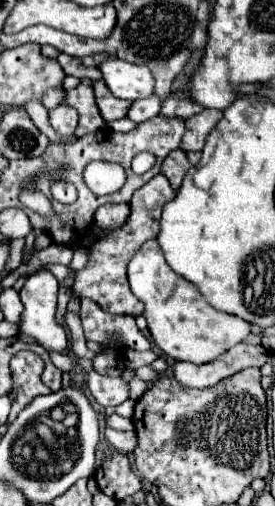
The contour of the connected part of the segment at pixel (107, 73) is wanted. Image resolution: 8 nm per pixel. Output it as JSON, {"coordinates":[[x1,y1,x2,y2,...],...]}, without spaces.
{"coordinates":[[106,59,98,65,102,71,102,79,110,93,118,99,142,99,154,91,154,79,148,67,126,63,122,59]]}

